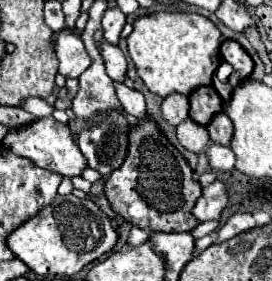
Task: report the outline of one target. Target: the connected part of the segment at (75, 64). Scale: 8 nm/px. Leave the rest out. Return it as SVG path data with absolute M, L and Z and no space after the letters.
M64 29L56 35L54 49L60 61L60 73L64 77L80 77L90 67L90 57L84 49L82 39L70 29Z

